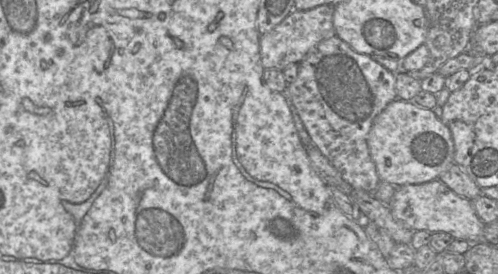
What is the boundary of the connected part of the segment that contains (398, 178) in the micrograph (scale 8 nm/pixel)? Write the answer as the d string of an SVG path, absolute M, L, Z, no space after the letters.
M396 98L374 120L367 136L371 158L375 163L380 181L394 186L422 184L435 179L447 171L454 162L455 147L450 129L439 119L433 109Z

